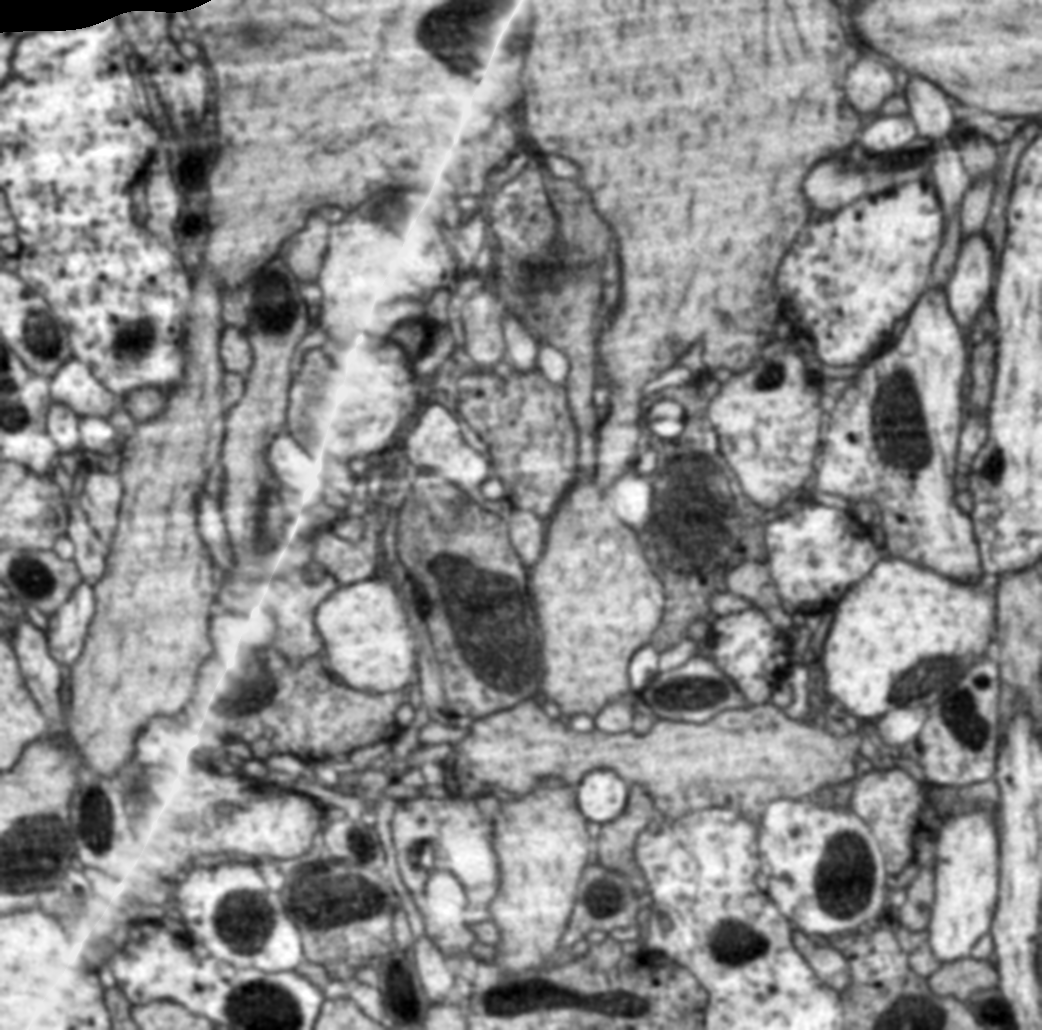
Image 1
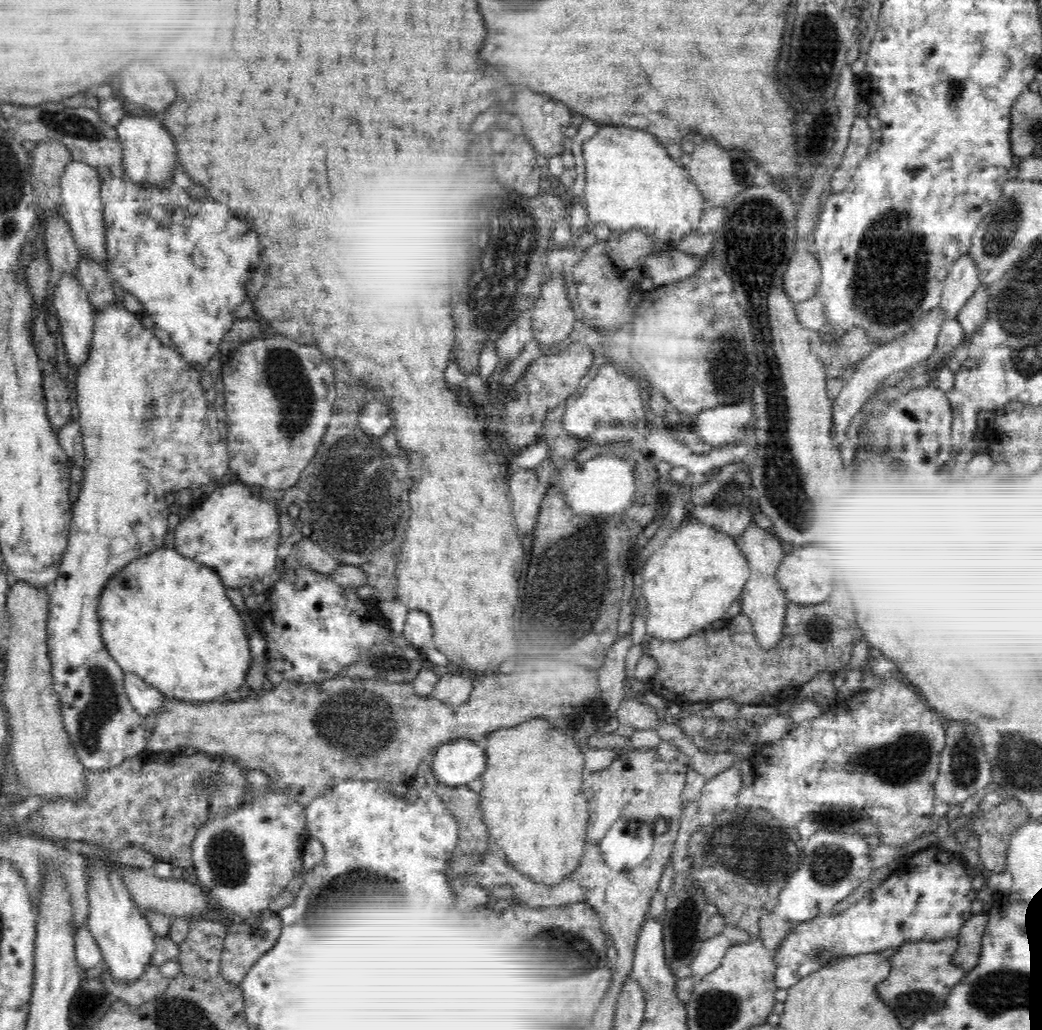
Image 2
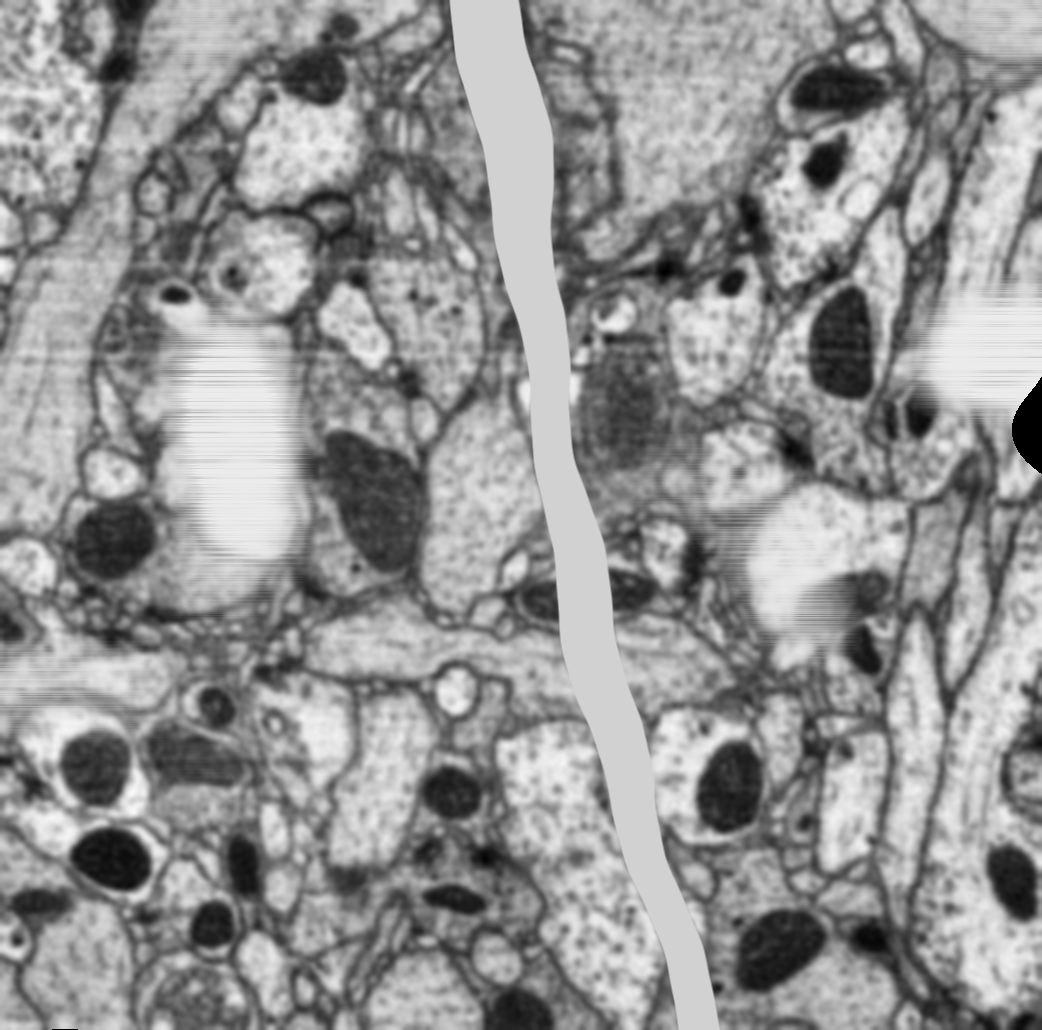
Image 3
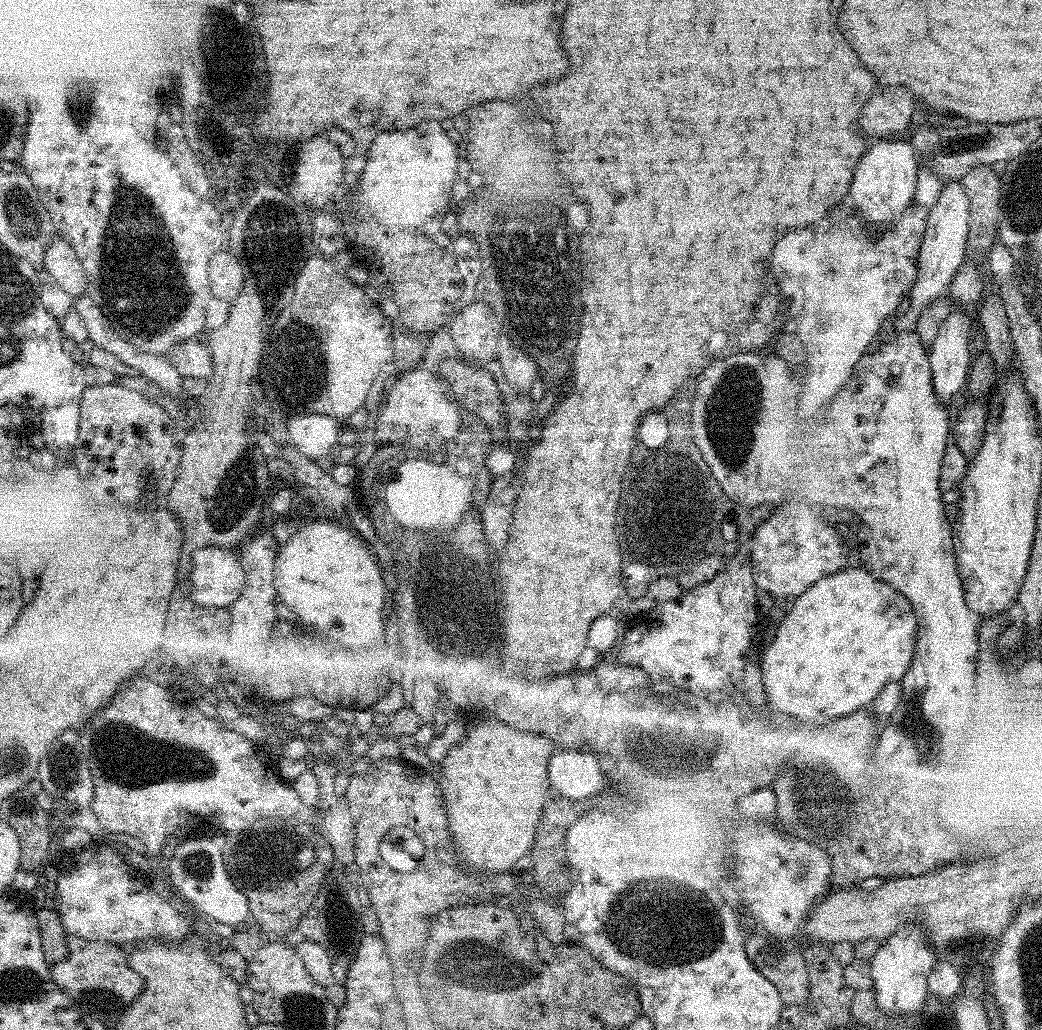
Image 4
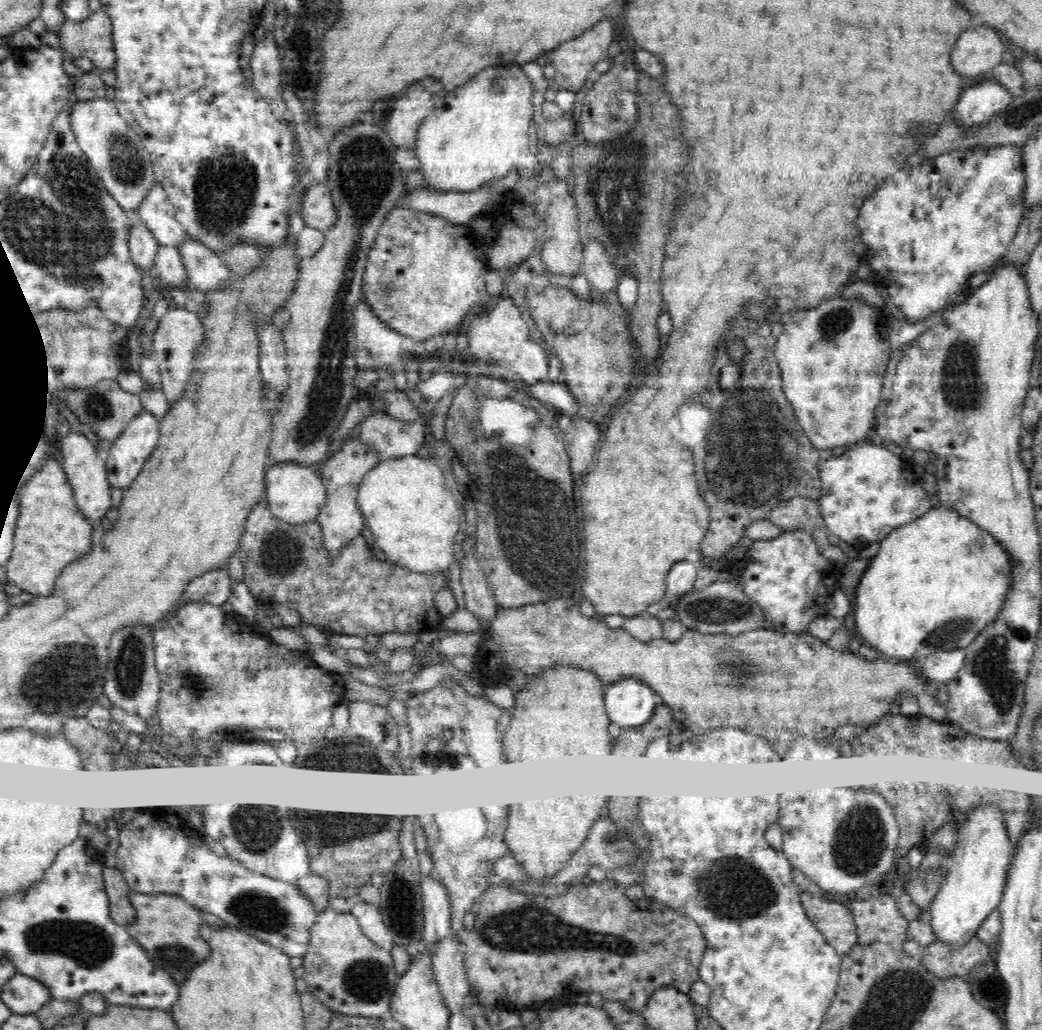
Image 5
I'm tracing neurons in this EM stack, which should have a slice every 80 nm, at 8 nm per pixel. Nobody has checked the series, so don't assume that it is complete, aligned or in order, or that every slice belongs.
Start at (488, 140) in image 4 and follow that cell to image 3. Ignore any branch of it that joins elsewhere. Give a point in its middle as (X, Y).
(425, 32)

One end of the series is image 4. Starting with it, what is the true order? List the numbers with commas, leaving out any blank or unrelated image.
4, 2, 5, 1, 3

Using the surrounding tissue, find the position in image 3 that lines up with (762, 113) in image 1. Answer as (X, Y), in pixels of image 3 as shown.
(754, 22)

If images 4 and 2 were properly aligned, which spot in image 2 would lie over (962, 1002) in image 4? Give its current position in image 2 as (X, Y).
(63, 983)

